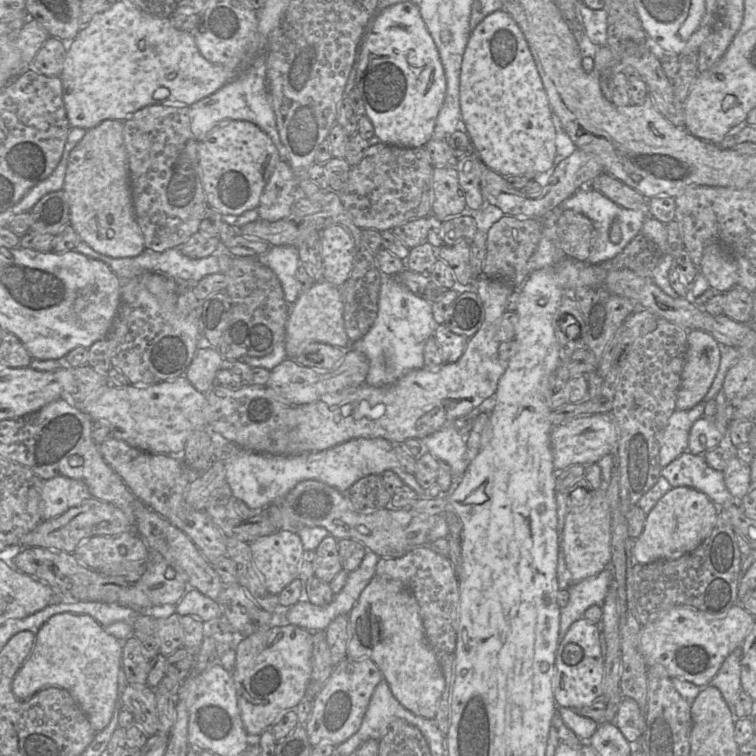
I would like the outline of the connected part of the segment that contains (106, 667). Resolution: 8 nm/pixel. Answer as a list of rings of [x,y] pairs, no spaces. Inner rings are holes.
[[[73,613],[54,615],[36,633],[34,647],[13,679],[12,691],[17,698],[27,700],[42,689],[63,688],[76,700],[93,729],[100,732],[110,723],[116,705],[122,650],[120,641],[108,634],[91,616]]]

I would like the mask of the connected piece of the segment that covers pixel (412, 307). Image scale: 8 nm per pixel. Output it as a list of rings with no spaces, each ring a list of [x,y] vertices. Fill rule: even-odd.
[[[382,274],[376,319],[367,333],[349,346],[363,353],[369,362],[366,384],[389,386],[408,372],[424,368],[424,346],[438,326],[432,304],[413,294],[396,277]]]

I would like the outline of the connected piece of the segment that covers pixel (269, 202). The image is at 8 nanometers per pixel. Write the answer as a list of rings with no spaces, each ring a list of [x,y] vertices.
[[[280,160],[258,206],[259,219],[276,222],[287,217],[297,200],[297,179],[288,162]]]

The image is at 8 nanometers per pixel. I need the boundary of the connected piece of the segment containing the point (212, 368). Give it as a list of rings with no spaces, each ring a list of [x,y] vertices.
[[[197,349],[184,376],[195,389],[206,394],[216,384],[216,374],[223,360],[217,349]]]

